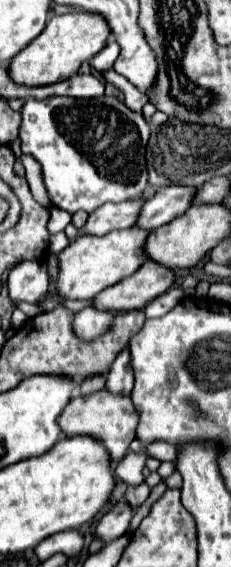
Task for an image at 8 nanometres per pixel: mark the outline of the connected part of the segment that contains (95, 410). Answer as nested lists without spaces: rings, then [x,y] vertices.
[[[107,390],[89,394],[89,396],[77,396],[71,398],[61,416],[57,418],[57,424],[65,436],[93,436],[103,442],[105,450],[109,452],[111,468],[119,464],[119,460],[129,452],[129,444],[135,440],[137,430],[137,410],[129,396],[113,396]]]

